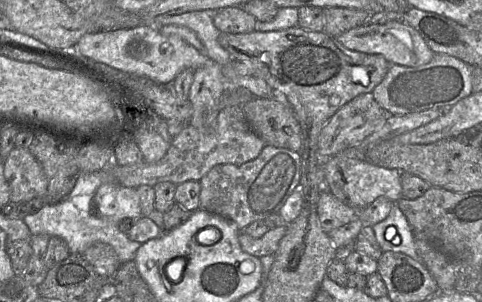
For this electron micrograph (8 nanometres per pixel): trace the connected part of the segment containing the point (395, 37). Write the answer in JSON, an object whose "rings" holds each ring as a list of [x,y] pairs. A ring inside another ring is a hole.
{"rings":[[[388,21],[384,24],[365,23],[333,38],[337,38],[343,46],[350,50],[367,54],[379,54],[390,62],[390,64],[407,67],[427,64],[435,54],[419,33],[404,21]]]}

